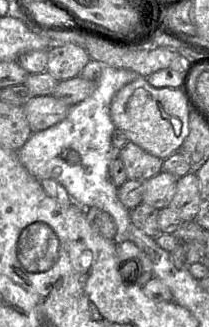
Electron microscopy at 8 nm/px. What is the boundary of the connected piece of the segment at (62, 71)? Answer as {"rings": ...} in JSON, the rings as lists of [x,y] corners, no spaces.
{"rings":[[[74,44],[50,48],[47,70],[59,82],[79,76],[91,60],[86,50]]]}

